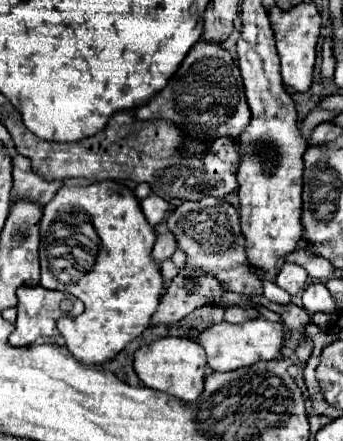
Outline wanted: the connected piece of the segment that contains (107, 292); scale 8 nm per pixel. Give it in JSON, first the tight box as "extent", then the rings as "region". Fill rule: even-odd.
{"extent":[39,181,163,365],"region":[[[101,181],[101,183],[93,183],[89,187],[61,187],[57,191],[57,195],[51,199],[51,203],[45,205],[43,219],[41,219],[41,249],[39,249],[41,285],[49,287],[49,289],[63,289],[65,293],[81,299],[85,305],[85,311],[79,317],[60,317],[57,321],[57,329],[65,339],[65,347],[75,355],[75,359],[79,359],[83,363],[95,363],[95,365],[107,363],[129,341],[139,337],[149,327],[151,315],[157,311],[157,305],[159,305],[159,299],[163,293],[163,277],[161,277],[159,265],[151,257],[153,243],[155,243],[155,229],[149,225],[143,211],[139,209],[137,197],[131,193],[129,187],[123,187],[115,181]],[[79,223],[91,223],[93,225],[95,233],[99,235],[99,247],[95,245],[95,255],[91,257],[93,267],[89,271],[85,271],[79,281],[61,283],[57,279],[57,275],[65,267],[77,265],[75,261],[79,261],[79,259],[75,257],[73,251],[77,251],[75,247],[79,247],[79,245],[69,245],[71,261],[67,261],[67,263],[63,259],[63,253],[59,255],[59,253],[51,253],[51,251],[53,251],[53,247],[59,245],[59,227],[65,227],[67,231],[71,231],[71,235],[77,235],[75,225],[79,225]]]}

